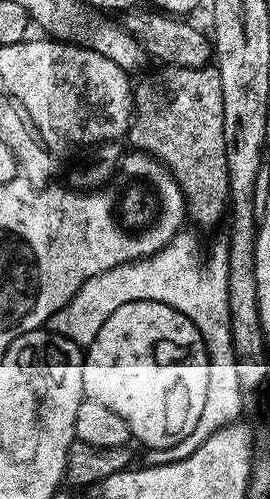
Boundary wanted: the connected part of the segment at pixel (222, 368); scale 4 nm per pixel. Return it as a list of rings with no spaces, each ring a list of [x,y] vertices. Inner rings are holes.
[[[179,234],[156,254],[142,260],[130,260],[127,264],[117,264],[104,270],[84,282],[71,300],[48,321],[49,331],[67,336],[79,346],[89,346],[100,334],[100,326],[128,302],[160,302],[188,318],[192,326],[201,334],[210,355],[208,366],[208,398],[206,405],[226,404],[221,419],[233,421],[244,412],[244,395],[241,390],[239,375],[236,372],[237,354],[234,352],[232,330],[230,329],[229,310],[229,254],[225,247],[218,248],[211,254],[210,260],[202,264],[198,253],[198,244],[187,234]],[[234,404],[234,408],[230,408]]]

